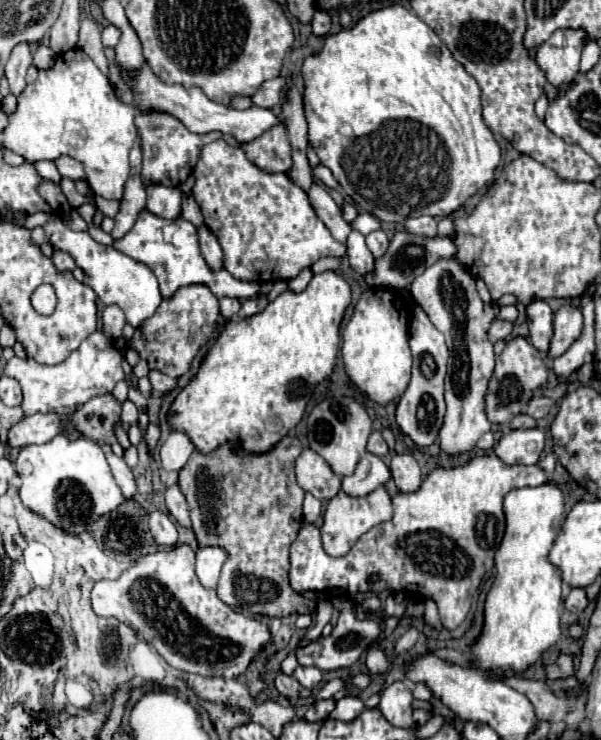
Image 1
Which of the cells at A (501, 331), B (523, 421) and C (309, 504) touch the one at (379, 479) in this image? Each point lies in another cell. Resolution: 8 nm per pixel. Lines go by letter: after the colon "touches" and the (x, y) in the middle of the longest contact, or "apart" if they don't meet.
A: apart
B: apart
C: apart

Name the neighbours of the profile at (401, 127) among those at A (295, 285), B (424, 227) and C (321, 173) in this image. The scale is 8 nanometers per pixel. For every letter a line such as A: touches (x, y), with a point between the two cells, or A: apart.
A: apart
B: touches (418, 216)
C: touches (331, 173)

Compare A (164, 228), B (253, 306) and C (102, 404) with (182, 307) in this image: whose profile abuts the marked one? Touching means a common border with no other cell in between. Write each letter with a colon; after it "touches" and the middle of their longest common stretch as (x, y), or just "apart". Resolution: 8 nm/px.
A: touches (195, 284)
B: apart
C: apart

